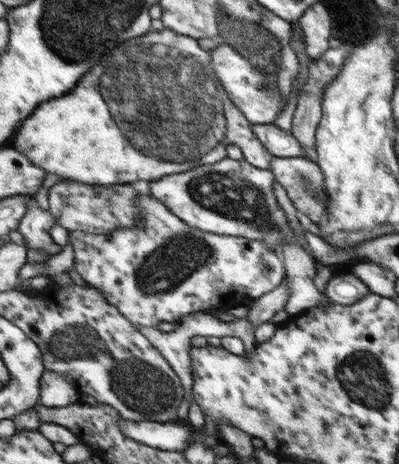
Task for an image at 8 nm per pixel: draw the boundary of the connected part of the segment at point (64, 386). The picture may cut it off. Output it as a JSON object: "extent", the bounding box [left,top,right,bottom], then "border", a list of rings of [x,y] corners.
{"extent":[42,371,81,408],"border":[[[47,371],[44,375],[42,405],[60,408],[78,404],[81,394],[64,375],[56,371]]]}

